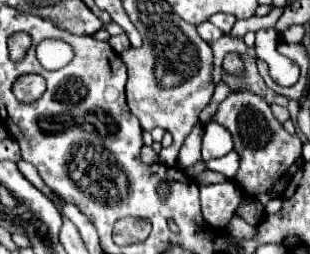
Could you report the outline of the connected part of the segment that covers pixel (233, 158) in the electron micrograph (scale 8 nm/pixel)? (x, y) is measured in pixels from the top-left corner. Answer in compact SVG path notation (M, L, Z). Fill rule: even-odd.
M233 149L224 157L207 161L206 166L210 170L224 174L228 180L231 180L235 177L239 167L239 155Z

